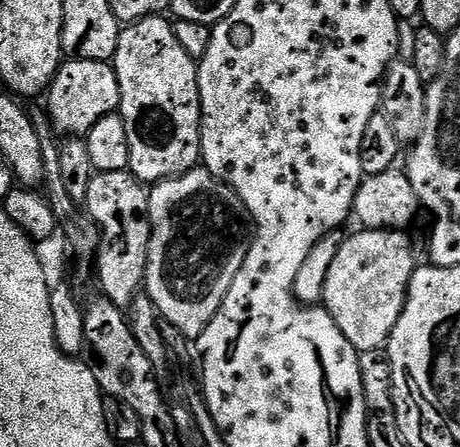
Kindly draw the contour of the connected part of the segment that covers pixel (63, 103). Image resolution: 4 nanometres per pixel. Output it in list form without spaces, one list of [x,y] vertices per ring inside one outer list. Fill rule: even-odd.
[[[66,60],[49,82],[49,117],[61,135],[84,135],[99,119],[121,108],[119,99],[119,79],[112,64],[107,61]]]

